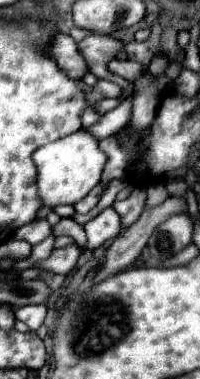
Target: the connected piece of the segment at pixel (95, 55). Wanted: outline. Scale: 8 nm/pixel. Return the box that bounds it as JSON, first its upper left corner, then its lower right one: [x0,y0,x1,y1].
[77,34,133,94]

